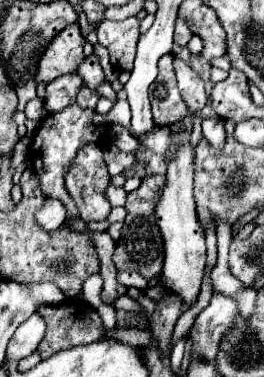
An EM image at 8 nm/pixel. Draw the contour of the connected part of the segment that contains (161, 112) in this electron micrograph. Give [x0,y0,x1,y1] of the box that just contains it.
[150,55,186,126]

